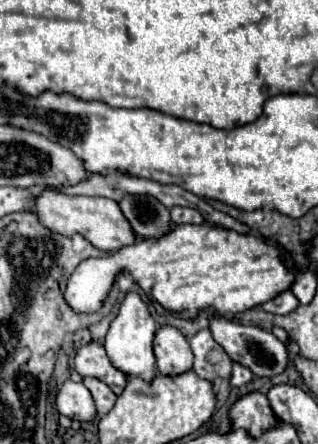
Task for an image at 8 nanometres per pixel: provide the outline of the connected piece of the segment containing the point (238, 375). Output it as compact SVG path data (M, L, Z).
M234 363L234 371L232 371L232 379L230 379L230 383L234 385L234 387L242 387L242 385L246 385L246 383L250 383L252 381L252 371L248 371L248 367L244 367L244 365L240 365L240 363Z

